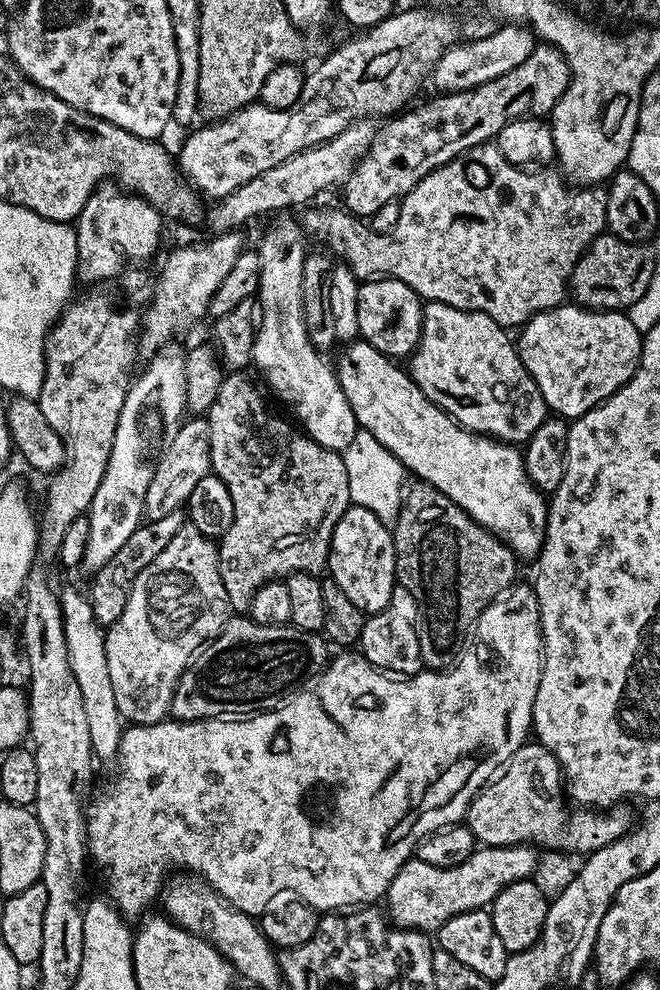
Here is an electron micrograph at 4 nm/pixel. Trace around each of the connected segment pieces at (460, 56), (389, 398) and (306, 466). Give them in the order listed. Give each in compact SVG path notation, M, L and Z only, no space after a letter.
M516 22L505 23L486 38L457 42L447 48L432 72L430 84L444 94L477 88L506 74L506 70L514 70L514 66L519 66L521 62L526 62L526 58L530 58L530 54L536 49L537 43L537 37L531 28Z
M357 339L349 343L348 348L337 360L334 360L336 377L354 410L357 425L363 431L374 434L390 454L394 454L404 464L409 473L417 477L430 488L436 488L470 518L477 520L483 528L500 537L517 557L539 557L544 545L544 531L548 526L548 505L545 493L532 484L524 465L524 453L515 444L505 444L503 440L493 440L478 432L466 430L452 416L447 416L440 407L412 381L411 375L399 368L393 357L374 350L366 341Z
M244 370L229 371L221 379L218 394L206 413L211 471L226 482L230 502L234 502L234 522L230 522L230 530L220 537L218 551L222 586L226 586L229 609L236 614L247 613L254 594L266 582L284 580L295 572L323 573L334 526L338 526L338 518L352 504L343 455L314 442L291 419L275 416L248 374Z

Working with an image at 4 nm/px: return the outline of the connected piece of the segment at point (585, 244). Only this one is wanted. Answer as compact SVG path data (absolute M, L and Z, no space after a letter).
M489 142L481 144L479 148L472 148L469 152L462 153L462 155L456 157L450 163L444 164L441 168L436 168L426 178L422 178L422 182L418 182L418 186L410 189L400 200L400 217L390 235L387 232L374 231L361 217L352 215L343 207L340 207L341 209L305 207L303 209L303 212L305 211L304 216L302 215L302 227L311 239L313 236L314 239L329 244L329 246L324 246L331 249L337 257L340 255L344 259L341 261L361 282L389 276L398 282L406 282L406 286L410 286L410 290L414 290L420 295L421 301L433 300L434 302L442 302L446 306L461 308L467 312L481 312L490 318L494 318L494 322L504 325L505 329L512 330L512 327L515 329L517 326L527 324L530 317L536 315L537 312L558 308L565 303L570 292L572 271L578 262L578 258L598 239L606 228L606 198L608 193L603 187L570 186L569 181L559 171L548 171L552 170L529 170L527 167L506 162L506 158L502 158L502 154L497 150L495 143Z

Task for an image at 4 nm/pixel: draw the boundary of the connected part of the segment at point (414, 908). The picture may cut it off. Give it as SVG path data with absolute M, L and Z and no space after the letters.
M513 844L510 848L477 847L466 862L449 868L430 866L430 862L415 858L407 860L402 870L394 874L394 882L390 882L388 887L386 915L395 927L439 933L440 927L450 918L487 909L503 888L529 879L536 870L537 859L535 847Z

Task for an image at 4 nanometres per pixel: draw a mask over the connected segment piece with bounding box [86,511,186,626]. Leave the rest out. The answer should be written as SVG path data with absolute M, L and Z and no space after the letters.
M183 511L171 512L166 514L166 518L141 523L134 534L130 534L129 540L122 545L122 550L118 550L118 554L114 554L114 558L110 558L110 562L106 562L106 566L94 574L92 589L86 592L86 598L92 603L94 620L102 626L110 626L122 618L122 610L126 610L126 602L130 602L130 590L138 574L142 574L142 570L146 570L146 566L150 566L150 562L162 554L162 550L166 550L166 542L170 542L170 538L174 538L174 534L178 534L178 530L185 527L185 524Z

